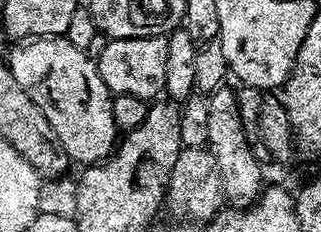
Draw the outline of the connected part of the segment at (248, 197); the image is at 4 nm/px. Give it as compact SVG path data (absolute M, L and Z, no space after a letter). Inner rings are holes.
M229 87L216 90L209 97L209 109L211 111L211 123L209 124L209 140L213 153L217 157L217 163L223 175L223 187L225 196L234 206L248 207L261 196L261 165L249 146L250 134L245 131L245 124L241 118L241 112L237 109L237 94Z

